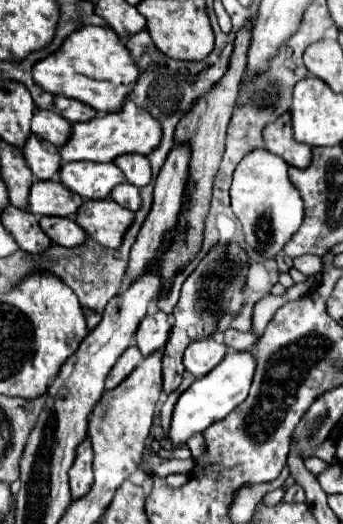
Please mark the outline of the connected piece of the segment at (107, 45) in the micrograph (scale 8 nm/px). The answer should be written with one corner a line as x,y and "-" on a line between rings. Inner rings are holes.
85,25
81,29
75,29
55,53
37,61
31,69
31,75
41,89
53,95
65,95
83,101
95,111
105,113
117,111
117,107
121,107
121,103
133,89
133,83
137,81
139,69
133,65
129,51
113,29

